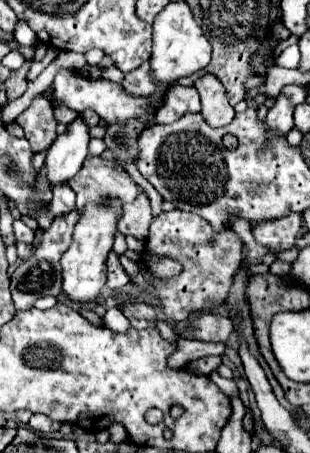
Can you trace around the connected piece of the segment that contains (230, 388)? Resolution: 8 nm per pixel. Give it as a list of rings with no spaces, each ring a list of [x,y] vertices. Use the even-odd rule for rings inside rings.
[[[213,370],[209,378],[217,385],[220,386],[220,390],[228,396],[228,398],[232,398],[232,396],[238,396],[238,386],[236,386],[236,382],[234,380],[226,380],[217,373],[217,370]]]

